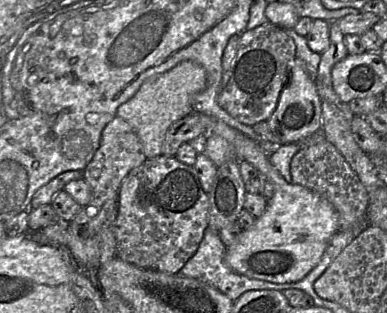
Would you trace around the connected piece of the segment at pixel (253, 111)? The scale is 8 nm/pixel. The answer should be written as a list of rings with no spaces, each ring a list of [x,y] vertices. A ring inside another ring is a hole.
[[[268,22],[245,30],[239,36],[232,73],[218,96],[218,104],[230,116],[245,125],[253,126],[258,122],[267,121],[277,107],[280,94],[289,79],[291,63],[295,58],[295,42],[281,27]]]

